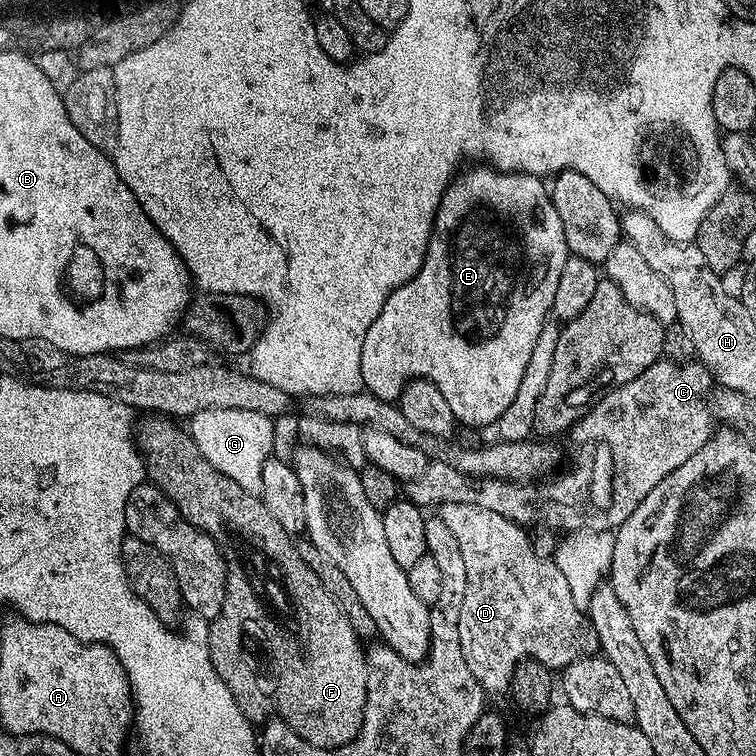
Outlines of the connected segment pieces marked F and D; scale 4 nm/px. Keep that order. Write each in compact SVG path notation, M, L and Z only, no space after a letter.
M148 414L143 418L145 420L141 424L139 421L135 425L134 439L141 456L144 458L147 479L155 484L157 488L161 488L176 503L182 518L186 518L186 522L190 522L198 530L202 530L207 536L214 538L214 542L220 547L220 551L224 553L224 560L228 563L226 602L222 602L220 615L215 616L208 625L208 657L214 662L214 670L218 670L222 682L226 682L230 694L234 694L242 714L247 720L253 722L263 722L279 717L279 719L285 720L303 740L319 748L341 748L344 744L350 743L360 733L360 727L364 721L364 707L366 706L366 674L368 673L368 667L364 661L366 648L361 637L357 636L350 626L346 614L342 614L338 602L334 602L334 598L330 598L330 594L326 594L326 590L322 590L322 582L318 582L314 570L310 570L310 566L306 562L302 562L302 558L296 549L296 540L285 528L278 526L274 514L270 514L270 510L266 510L264 501L260 499L259 495L255 492L242 490L242 486L238 486L238 482L234 482L234 478L226 478L226 474L214 470L214 466L210 466L210 462L206 462L206 458L202 458L198 446L193 442L187 431L181 425L180 428L176 425L179 423L175 419L159 414Z
M465 504L439 505L438 515L453 532L458 550L462 550L462 563L466 565L466 598L462 602L462 618L458 618L458 634L462 654L466 654L466 666L470 666L470 674L478 678L485 693L507 693L520 661L536 660L551 670L563 670L578 658L597 651L594 626L589 622L585 609L574 602L566 574L558 570L555 559L548 557L547 560L532 549L532 540L521 525L502 518L502 514Z

